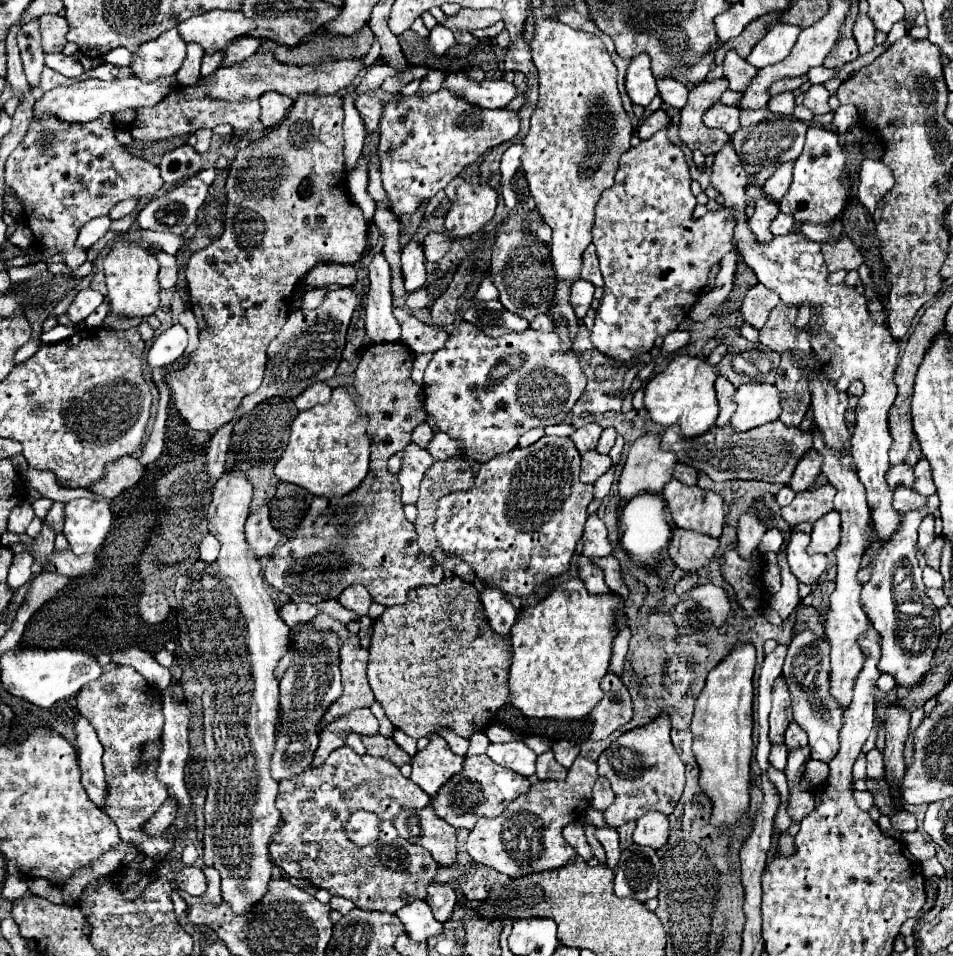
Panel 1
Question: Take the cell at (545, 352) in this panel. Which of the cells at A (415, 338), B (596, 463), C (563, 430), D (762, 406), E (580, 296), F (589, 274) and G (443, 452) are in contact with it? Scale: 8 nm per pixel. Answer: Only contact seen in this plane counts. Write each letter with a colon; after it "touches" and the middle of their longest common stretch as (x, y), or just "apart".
A: touches (443, 346)
B: apart
C: touches (556, 424)
D: apart
E: apart
F: apart
G: touches (452, 439)

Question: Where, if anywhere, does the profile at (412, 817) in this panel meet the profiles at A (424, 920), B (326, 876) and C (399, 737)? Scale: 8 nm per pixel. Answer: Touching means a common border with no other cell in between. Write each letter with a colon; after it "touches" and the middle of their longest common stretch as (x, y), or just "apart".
A: apart
B: touches (408, 839)
C: apart

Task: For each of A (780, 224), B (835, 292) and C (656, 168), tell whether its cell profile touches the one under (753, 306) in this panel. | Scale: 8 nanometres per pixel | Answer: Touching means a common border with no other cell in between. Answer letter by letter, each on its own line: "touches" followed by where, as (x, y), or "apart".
A: apart
B: touches (771, 289)
C: apart

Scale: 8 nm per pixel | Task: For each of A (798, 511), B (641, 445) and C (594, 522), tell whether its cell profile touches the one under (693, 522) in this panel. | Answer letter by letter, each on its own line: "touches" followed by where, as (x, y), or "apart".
A: apart
B: touches (665, 484)
C: apart

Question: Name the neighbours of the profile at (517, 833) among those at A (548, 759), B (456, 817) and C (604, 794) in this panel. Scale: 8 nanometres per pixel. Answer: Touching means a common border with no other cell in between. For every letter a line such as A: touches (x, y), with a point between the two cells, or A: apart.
A: touches (555, 779)
B: touches (501, 812)
C: touches (592, 790)

